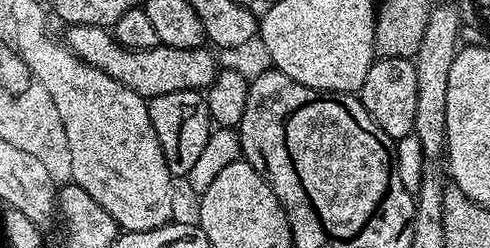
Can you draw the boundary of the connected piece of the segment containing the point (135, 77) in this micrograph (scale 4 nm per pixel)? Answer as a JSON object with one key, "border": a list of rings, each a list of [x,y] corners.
{"border":[[[69,24],[66,44],[72,53],[86,61],[89,66],[105,71],[110,78],[124,83],[142,97],[151,98],[158,94],[174,94],[178,90],[204,90],[212,83],[218,71],[218,63],[207,52],[207,47],[171,48],[157,44],[154,48],[127,48],[116,41],[107,28],[89,24]]]}

